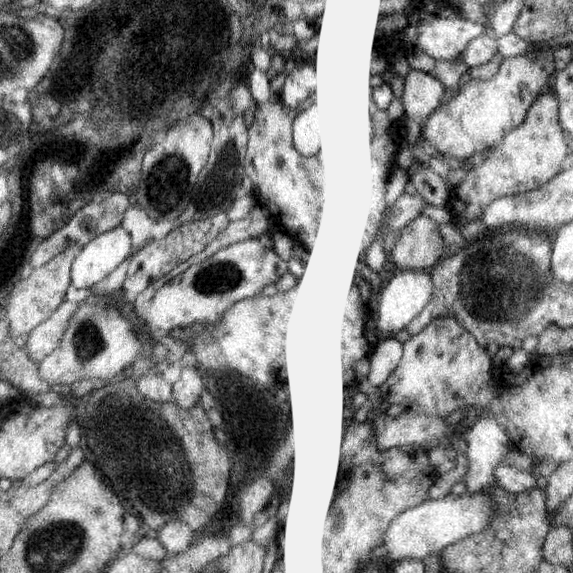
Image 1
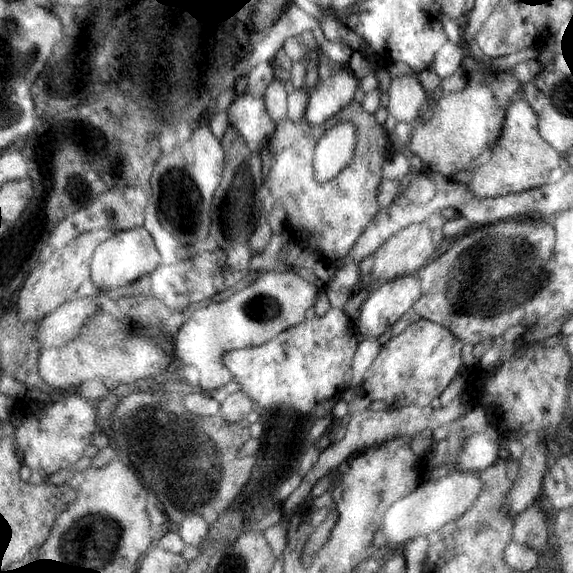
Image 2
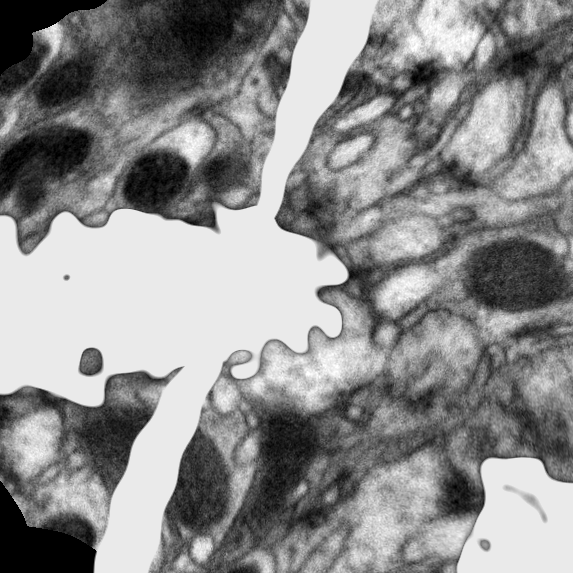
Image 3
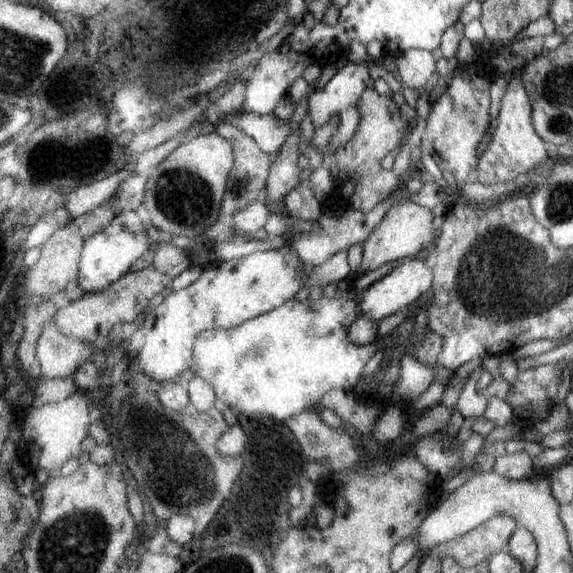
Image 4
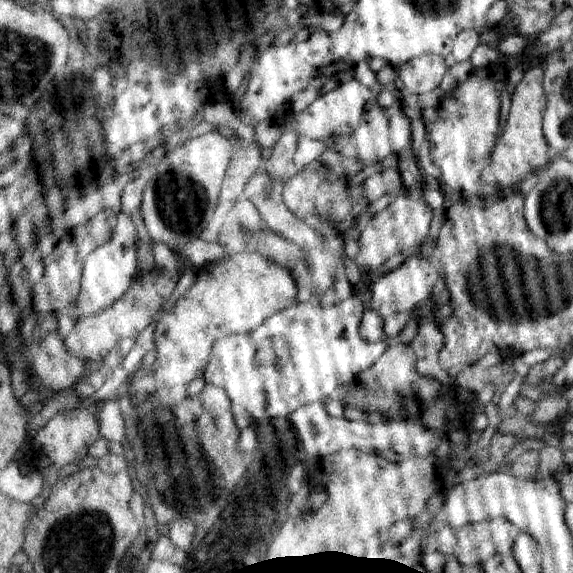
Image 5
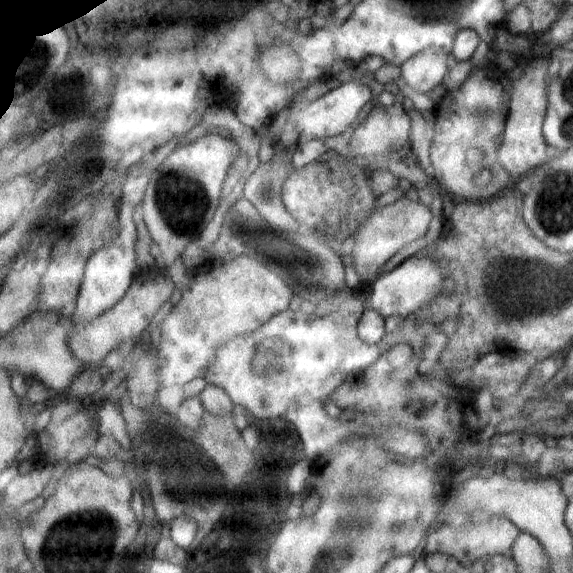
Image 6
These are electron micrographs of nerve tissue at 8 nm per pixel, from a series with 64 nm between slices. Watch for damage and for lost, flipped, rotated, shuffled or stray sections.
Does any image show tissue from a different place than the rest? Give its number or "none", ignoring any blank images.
none

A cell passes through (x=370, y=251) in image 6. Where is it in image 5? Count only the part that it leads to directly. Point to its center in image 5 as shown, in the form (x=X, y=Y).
(x=404, y=226)

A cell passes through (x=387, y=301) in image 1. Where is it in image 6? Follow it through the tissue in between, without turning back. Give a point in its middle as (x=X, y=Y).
(x=411, y=286)

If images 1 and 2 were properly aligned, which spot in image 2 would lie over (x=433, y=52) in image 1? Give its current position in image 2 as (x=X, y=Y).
(x=411, y=61)

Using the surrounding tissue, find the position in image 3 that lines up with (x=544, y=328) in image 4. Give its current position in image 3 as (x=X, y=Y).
(x=567, y=315)

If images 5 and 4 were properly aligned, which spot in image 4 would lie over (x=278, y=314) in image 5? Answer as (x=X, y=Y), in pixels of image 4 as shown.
(x=269, y=315)

